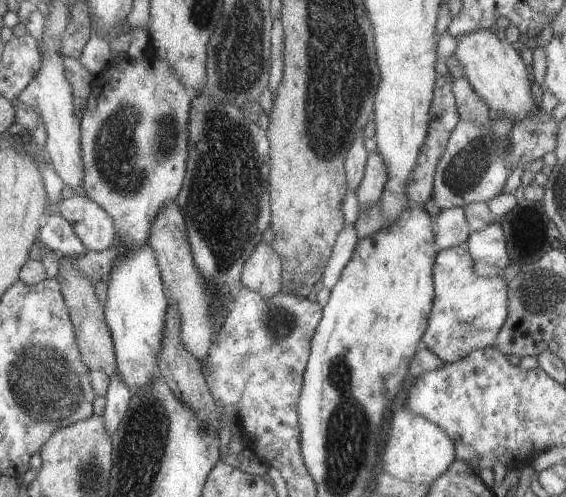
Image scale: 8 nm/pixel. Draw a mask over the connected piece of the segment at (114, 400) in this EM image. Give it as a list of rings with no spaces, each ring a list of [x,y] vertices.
[[[115,369],[115,373],[109,377],[109,385],[107,385],[106,394],[104,395],[105,406],[102,415],[105,431],[109,434],[117,431],[117,427],[121,423],[121,415],[125,415],[131,395],[131,389],[121,381],[119,371]]]

